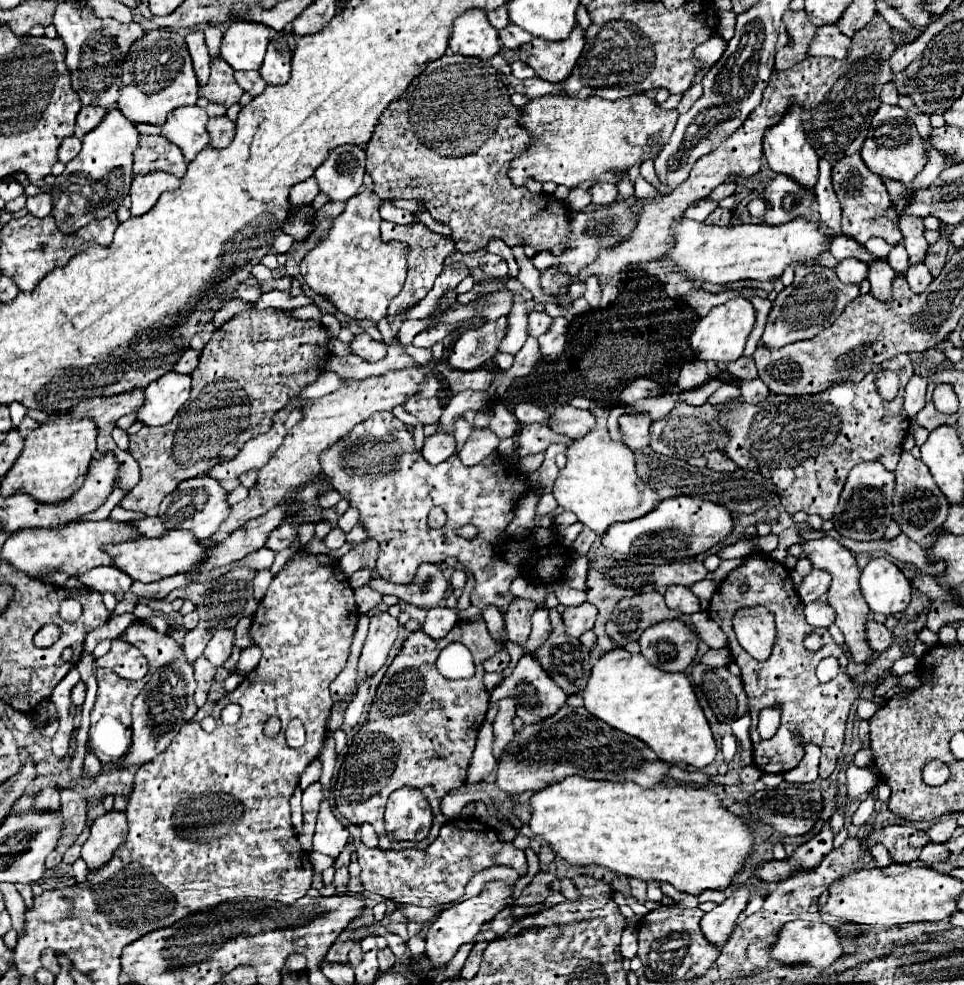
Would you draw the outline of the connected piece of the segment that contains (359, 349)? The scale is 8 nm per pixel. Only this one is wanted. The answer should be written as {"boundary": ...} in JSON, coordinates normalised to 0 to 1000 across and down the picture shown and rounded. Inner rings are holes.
{"boundary":[[[381,338],[368,340],[366,346],[362,348],[362,354],[364,354],[366,360],[372,360],[374,364],[379,364],[383,369],[389,369],[389,366],[397,364],[399,358],[401,358],[401,350],[387,346]]]}

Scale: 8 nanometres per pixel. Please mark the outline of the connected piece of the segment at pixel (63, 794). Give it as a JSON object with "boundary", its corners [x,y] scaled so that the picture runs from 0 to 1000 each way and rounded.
{"boundary":[[[65,801],[65,803],[62,803],[62,814],[62,824],[66,831],[66,843],[59,864],[65,868],[78,856],[78,852],[84,848],[89,840],[90,815],[76,801]]]}

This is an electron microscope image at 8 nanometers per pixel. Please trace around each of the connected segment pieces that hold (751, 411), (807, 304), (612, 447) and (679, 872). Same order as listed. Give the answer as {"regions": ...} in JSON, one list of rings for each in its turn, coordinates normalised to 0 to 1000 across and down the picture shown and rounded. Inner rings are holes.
{"regions":[[[[935,358],[924,366],[908,373],[893,389],[870,389],[852,399],[829,403],[812,403],[800,399],[794,407],[785,411],[760,407],[756,411],[744,413],[746,431],[750,431],[750,436],[756,440],[756,450],[754,454],[750,454],[750,460],[760,466],[769,476],[787,478],[794,486],[802,488],[810,505],[810,513],[821,523],[833,519],[839,523],[845,521],[854,527],[862,527],[881,478],[893,468],[912,468],[916,470],[916,474],[920,474],[920,478],[928,478],[935,462],[935,450],[943,440],[943,423],[937,415],[937,395],[933,395],[928,407],[916,407],[908,395],[908,379],[912,375],[930,377],[935,393],[939,393],[947,381],[947,369],[943,360]]],[[[839,269],[837,277],[835,279],[831,277],[831,283],[827,277],[825,287],[814,291],[802,306],[802,314],[798,318],[794,338],[789,344],[798,354],[810,354],[818,348],[841,344],[850,336],[862,332],[866,324],[874,318],[877,310],[889,299],[891,299],[891,293],[887,289],[877,289],[874,285],[870,285],[864,273],[858,273],[852,269]]],[[[614,407],[612,417],[622,424],[622,428],[611,442],[594,448],[588,456],[588,472],[580,478],[574,503],[578,511],[584,517],[594,519],[605,533],[615,537],[619,543],[628,543],[636,531],[657,529],[677,519],[686,505],[661,482],[655,456],[634,446],[630,432],[633,413]]],[[[588,789],[582,795],[557,803],[549,811],[549,817],[553,819],[549,842],[557,850],[563,850],[563,854],[572,858],[574,866],[592,878],[623,878],[648,890],[694,896],[702,905],[715,909],[727,909],[733,903],[754,903],[781,866],[781,848],[769,829],[754,823],[742,805],[704,797],[700,793],[688,793],[669,801],[650,793],[634,795]]]]}

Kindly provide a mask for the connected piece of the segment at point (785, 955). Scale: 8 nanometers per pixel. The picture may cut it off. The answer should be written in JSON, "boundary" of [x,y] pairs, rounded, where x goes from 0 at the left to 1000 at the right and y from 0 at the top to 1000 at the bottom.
{"boundary":[[[825,933],[825,935],[818,935],[810,941],[806,955],[800,961],[798,972],[802,976],[812,978],[812,980],[843,980],[848,984],[858,984],[864,976],[868,976],[872,972],[872,968],[874,968],[872,955],[862,939]]]}

